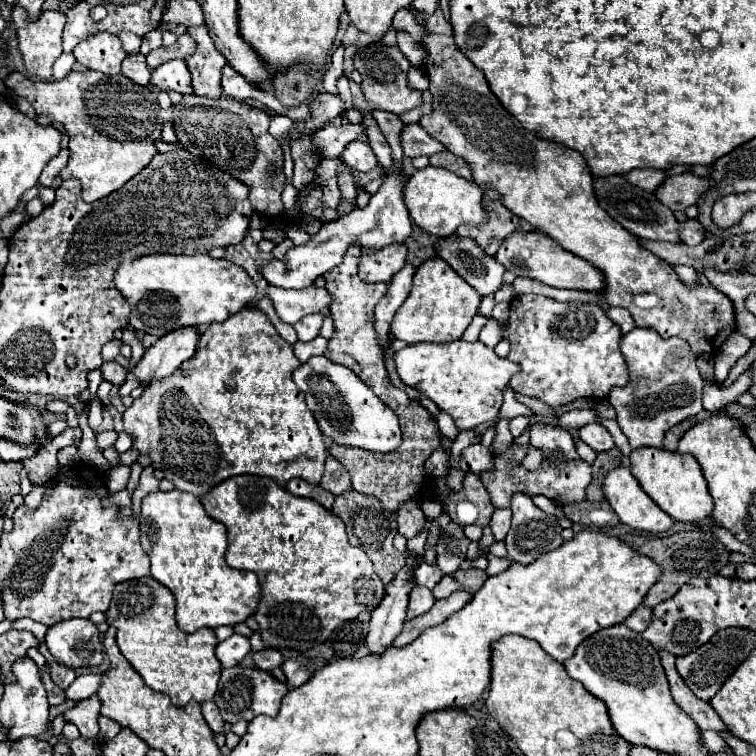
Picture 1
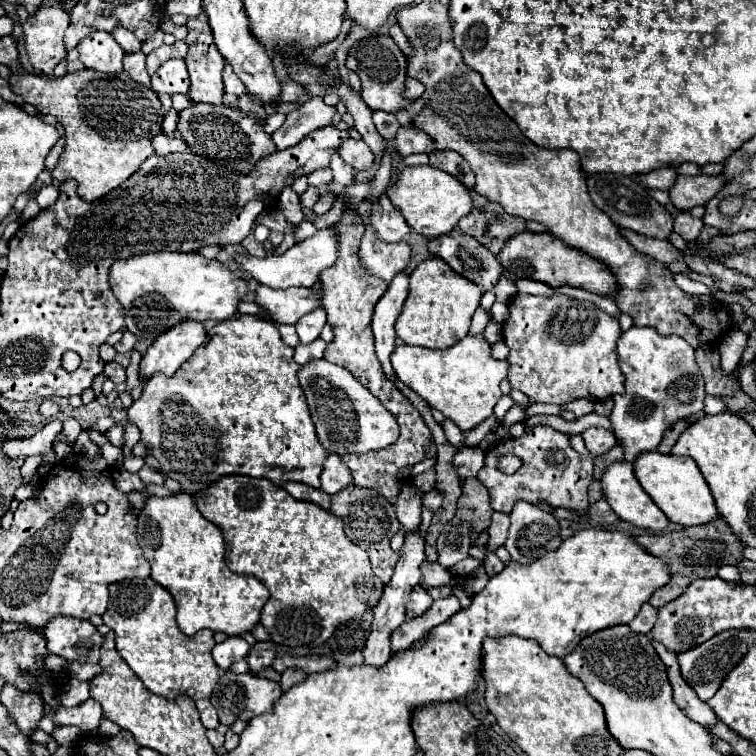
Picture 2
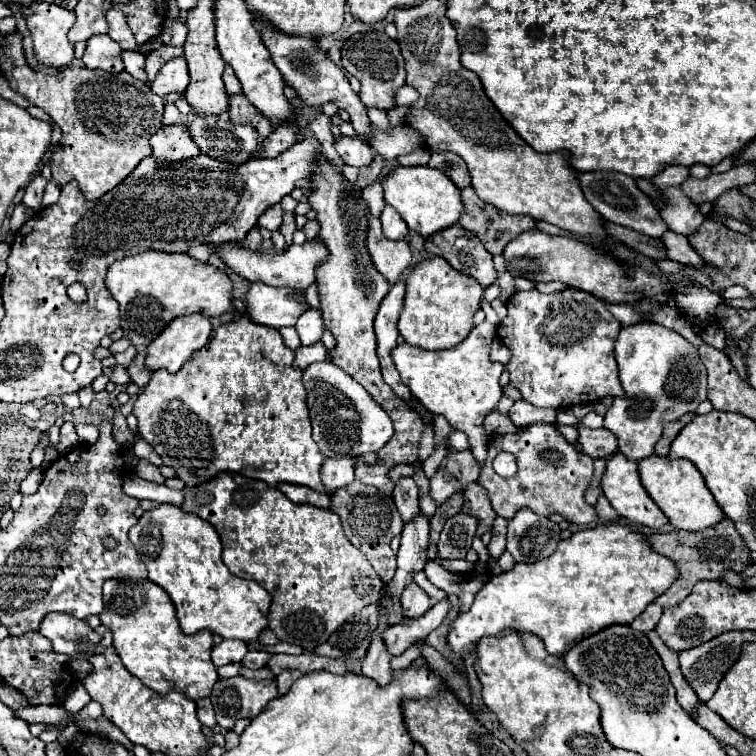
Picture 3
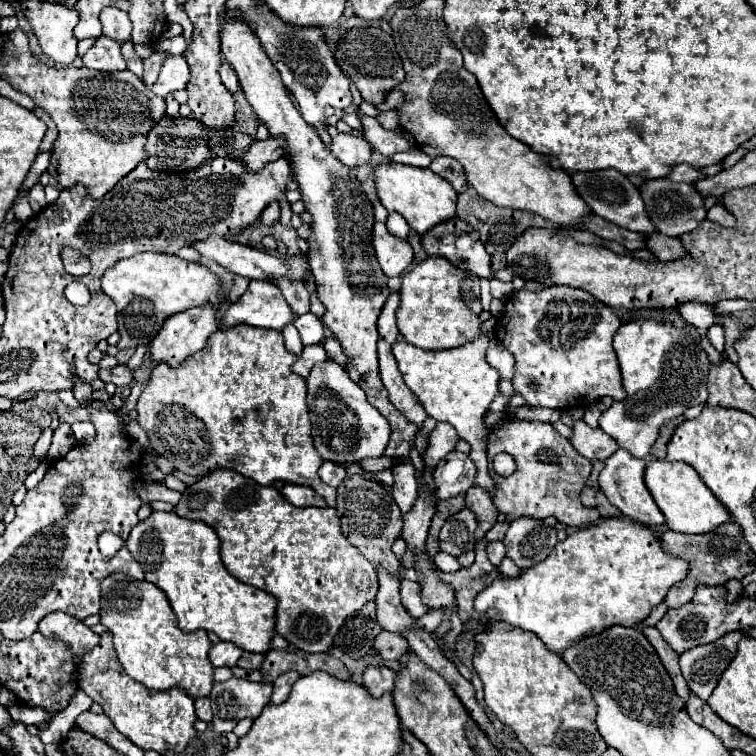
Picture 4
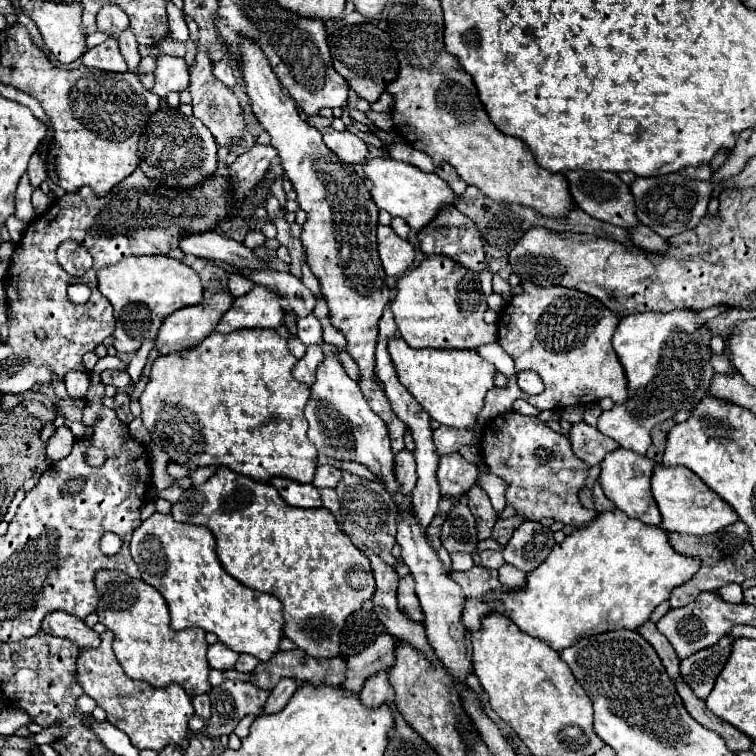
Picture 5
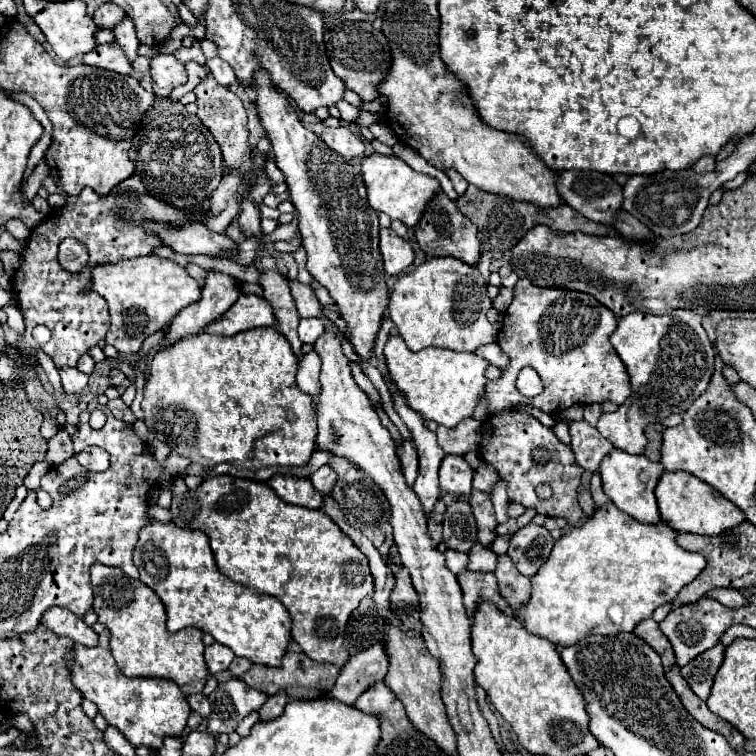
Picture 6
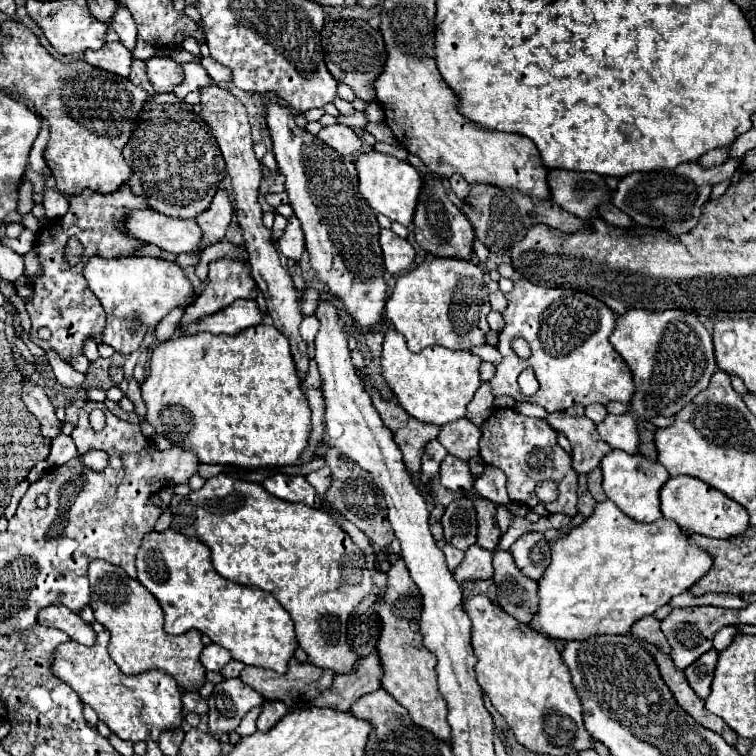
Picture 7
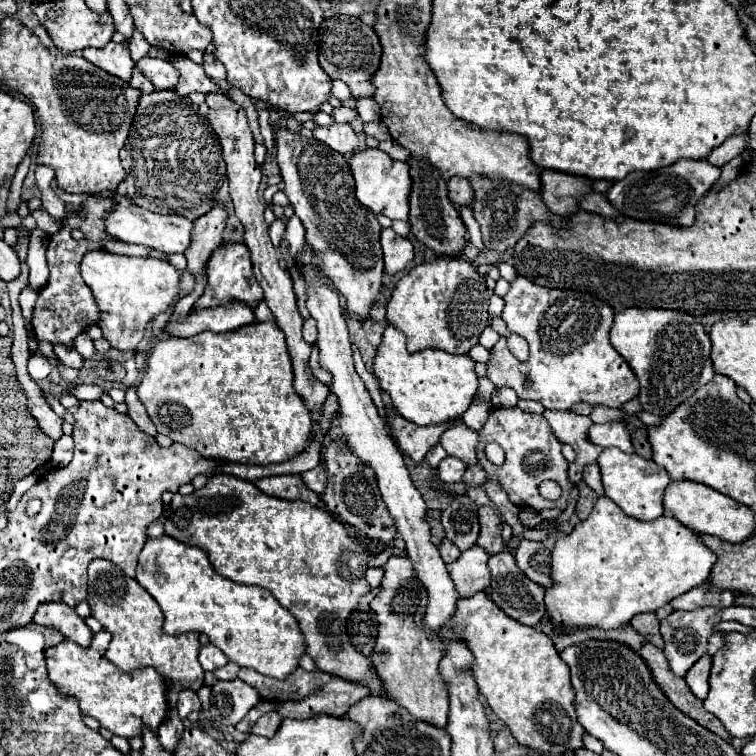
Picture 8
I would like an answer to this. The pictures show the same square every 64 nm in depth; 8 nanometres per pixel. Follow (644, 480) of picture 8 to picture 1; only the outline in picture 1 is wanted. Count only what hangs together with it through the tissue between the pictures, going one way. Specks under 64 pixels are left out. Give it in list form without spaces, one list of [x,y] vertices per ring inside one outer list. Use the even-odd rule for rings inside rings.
[[[624,466],[614,468],[604,478],[602,490],[604,490],[606,500],[610,502],[610,506],[618,514],[620,522],[624,522],[636,530],[660,534],[660,532],[666,532],[674,522],[642,490],[638,480],[632,476],[630,468],[624,468]]]

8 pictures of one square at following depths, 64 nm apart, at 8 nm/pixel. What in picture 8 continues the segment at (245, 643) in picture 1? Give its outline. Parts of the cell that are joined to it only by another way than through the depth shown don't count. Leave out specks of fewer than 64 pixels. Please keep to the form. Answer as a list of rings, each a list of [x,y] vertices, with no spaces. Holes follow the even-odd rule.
[[[214,644],[202,646],[198,658],[200,658],[200,664],[204,670],[216,670],[216,668],[222,668],[224,664],[228,664],[226,654],[220,648],[216,648]]]

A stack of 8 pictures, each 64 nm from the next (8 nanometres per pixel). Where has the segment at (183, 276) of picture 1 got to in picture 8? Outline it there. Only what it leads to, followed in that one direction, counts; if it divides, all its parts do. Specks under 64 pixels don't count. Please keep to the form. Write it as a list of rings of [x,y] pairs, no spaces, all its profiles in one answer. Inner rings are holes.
[[[92,250],[92,252],[84,254],[84,258],[80,262],[80,274],[82,274],[86,286],[92,290],[92,296],[94,296],[96,306],[100,310],[98,326],[102,328],[104,338],[118,350],[136,350],[136,344],[142,340],[148,322],[156,314],[164,312],[168,308],[168,304],[172,300],[176,300],[176,296],[178,296],[180,274],[172,264],[168,264],[166,260],[160,260],[160,258],[150,258],[150,256],[132,258],[132,256],[110,254],[106,250]]]

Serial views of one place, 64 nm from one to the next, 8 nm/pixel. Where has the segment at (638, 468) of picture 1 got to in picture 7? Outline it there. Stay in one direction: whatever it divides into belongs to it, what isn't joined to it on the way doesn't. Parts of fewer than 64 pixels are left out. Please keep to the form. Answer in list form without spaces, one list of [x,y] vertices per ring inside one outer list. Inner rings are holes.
[[[692,476],[670,478],[662,486],[660,500],[662,500],[664,518],[674,520],[688,534],[694,532],[694,534],[710,536],[710,538],[732,538],[732,536],[740,536],[740,532],[744,532],[750,526],[750,516],[740,504],[736,504],[734,500],[718,492],[716,488]]]

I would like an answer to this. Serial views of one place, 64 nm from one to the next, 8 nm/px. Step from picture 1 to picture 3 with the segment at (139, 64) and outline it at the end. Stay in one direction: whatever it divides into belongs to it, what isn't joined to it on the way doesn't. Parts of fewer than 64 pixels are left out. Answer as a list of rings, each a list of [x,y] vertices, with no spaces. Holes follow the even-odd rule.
[[[124,50],[122,52],[122,60],[126,66],[126,72],[130,72],[134,78],[146,82],[146,72],[144,72],[144,56],[138,54],[136,50]]]

